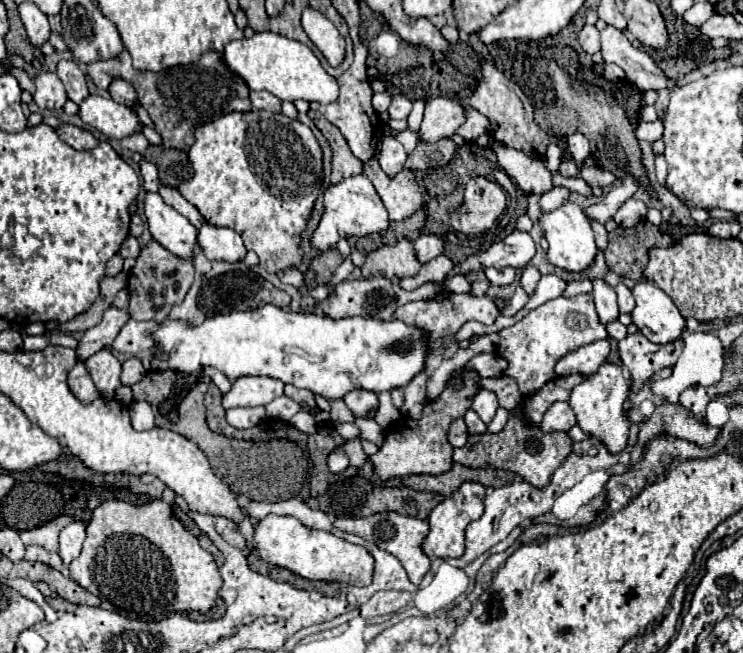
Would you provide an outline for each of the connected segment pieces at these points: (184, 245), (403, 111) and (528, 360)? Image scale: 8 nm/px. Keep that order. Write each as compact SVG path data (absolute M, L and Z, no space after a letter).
M146 194L146 218L152 238L178 258L192 260L196 250L198 230L192 222L168 206L160 194Z
M402 94L392 96L392 104L388 108L392 118L408 118L410 110L412 110L412 102L406 96L402 96Z
M578 294L574 298L560 296L544 302L512 328L500 330L498 354L510 362L506 374L516 378L520 392L528 396L528 392L536 392L536 388L542 388L548 380L554 378L554 366L560 358L578 350L580 346L602 340L604 336L608 336L608 332L598 322L590 294Z

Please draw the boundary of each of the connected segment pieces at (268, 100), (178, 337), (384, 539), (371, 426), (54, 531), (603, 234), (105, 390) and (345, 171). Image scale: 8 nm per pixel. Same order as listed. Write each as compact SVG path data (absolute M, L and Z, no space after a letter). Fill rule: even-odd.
M250 92L250 100L254 110L266 110L266 112L278 114L282 108L282 102L270 92Z
M266 304L256 310L248 312L230 312L228 316L212 316L204 320L200 326L188 326L184 322L164 322L158 332L154 332L154 340L160 348L168 352L168 360L152 358L152 370L178 370L178 372L198 372L204 366L214 366L224 372L230 380L240 376L270 376L278 378L284 384L294 384L298 388L308 388L310 392L324 396L326 400L344 398L354 388L370 390L370 392L384 392L392 388L406 386L418 372L422 372L428 344L426 336L408 326L402 320L378 320L378 318L364 318L364 316L350 316L332 320L324 314L300 314L300 312L286 312L272 304Z
M384 512L384 514L372 514L366 518L358 518L358 520L356 518L338 518L338 520L334 520L334 526L348 534L356 534L368 542L374 542L378 548L384 548L398 560L402 560L402 566L408 572L408 578L412 584L420 584L424 574L430 570L430 558L420 548L422 540L430 532L426 520L416 520L412 516L402 516L398 512Z
M355 418L354 423L360 428L360 437L362 439L374 442L376 446L380 446L385 440L386 430L381 426L377 426L375 420L366 420L366 418Z
M56 516L54 520L50 520L44 526L38 526L34 530L24 530L20 532L20 538L26 546L34 544L34 546L42 546L48 552L56 552L58 550L58 534L60 530L70 524L72 518L70 516Z
M592 220L592 230L594 230L594 236L596 236L596 246L600 250L606 250L608 246L608 232L602 224L596 224L596 220Z
M102 348L100 352L92 354L84 364L86 364L96 388L102 392L102 396L112 398L114 392L122 386L120 384L122 370L120 370L120 362L116 360L116 356L108 348Z
M310 110L308 116L320 128L320 132L328 138L328 142L332 146L332 154L334 154L332 156L332 184L338 184L344 178L362 174L362 162L352 154L348 144L344 144L344 136L340 136L340 130L332 122L324 120L324 116L320 116L320 112Z

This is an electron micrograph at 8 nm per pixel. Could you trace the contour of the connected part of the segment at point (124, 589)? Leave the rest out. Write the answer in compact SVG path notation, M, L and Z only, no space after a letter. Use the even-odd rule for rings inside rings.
M108 500L100 504L86 526L86 542L80 560L88 562L88 572L96 584L98 598L104 598L104 602L112 604L122 616L142 622L160 622L174 612L208 612L222 586L222 576L212 554L200 548L198 538L182 526L182 522L172 514L172 508L162 500L152 500L142 506L122 500Z

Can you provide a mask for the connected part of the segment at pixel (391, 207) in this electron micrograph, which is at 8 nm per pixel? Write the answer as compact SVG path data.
M372 158L364 162L364 174L372 180L374 188L378 190L392 222L404 220L412 216L416 210L426 208L424 194L420 192L416 178L410 170L402 170L394 178L388 178L384 176L380 164L376 164L376 158Z

